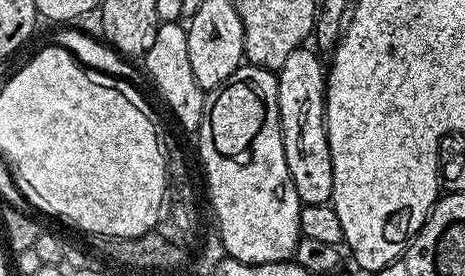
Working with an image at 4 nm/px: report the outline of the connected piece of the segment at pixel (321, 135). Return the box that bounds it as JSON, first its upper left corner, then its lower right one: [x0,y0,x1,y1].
[277,46,333,205]

